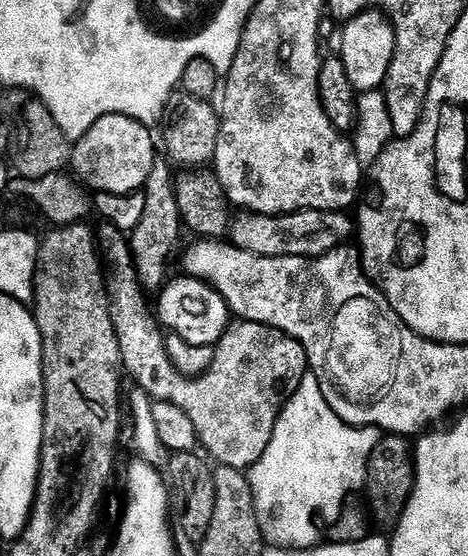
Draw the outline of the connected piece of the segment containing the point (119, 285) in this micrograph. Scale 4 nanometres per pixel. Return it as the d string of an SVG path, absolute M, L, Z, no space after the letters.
M100 224L100 227L95 227L94 239L98 247L98 258L102 263L102 281L108 299L108 311L112 314L114 332L118 336L123 373L127 377L129 374L134 380L132 382L143 389L152 400L182 408L182 412L190 416L190 424L194 424L199 445L205 446L217 458L215 461L219 465L247 471L262 458L263 452L271 442L280 411L294 396L298 384L302 384L302 376L309 373L308 357L302 344L272 326L261 322L236 320L215 343L216 360L208 365L203 374L199 376L179 374L168 355L165 331L157 321L153 307L151 305L148 307L149 295L144 285L140 283L126 234L109 224Z

